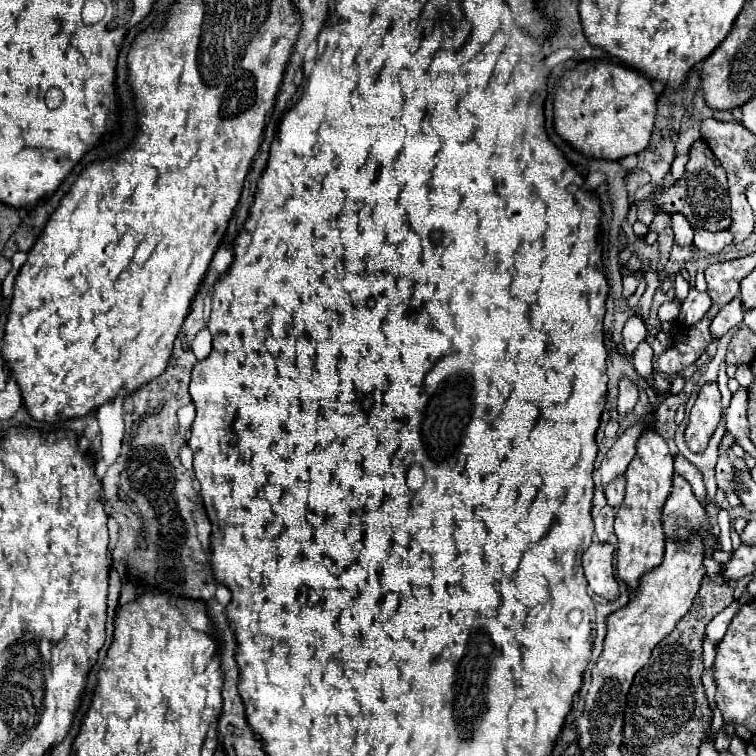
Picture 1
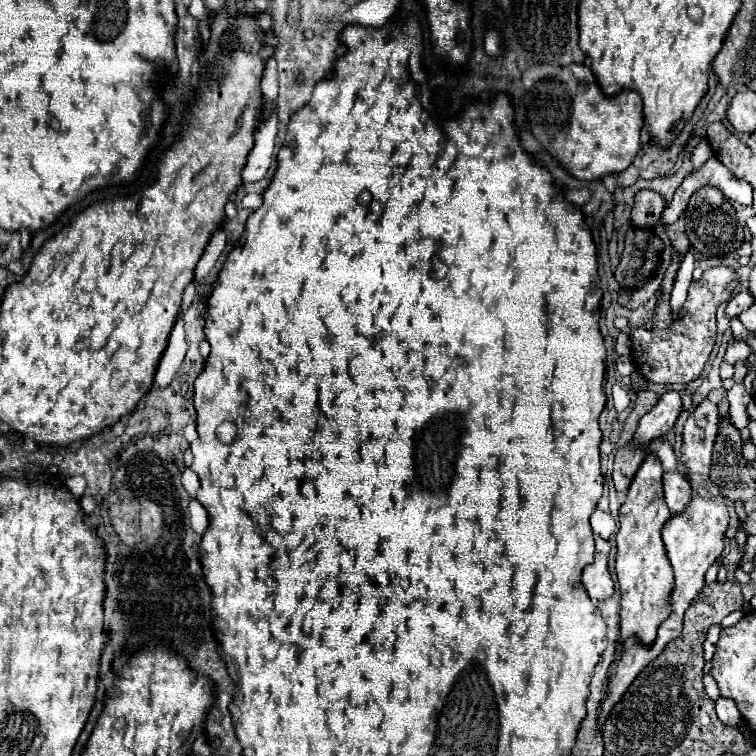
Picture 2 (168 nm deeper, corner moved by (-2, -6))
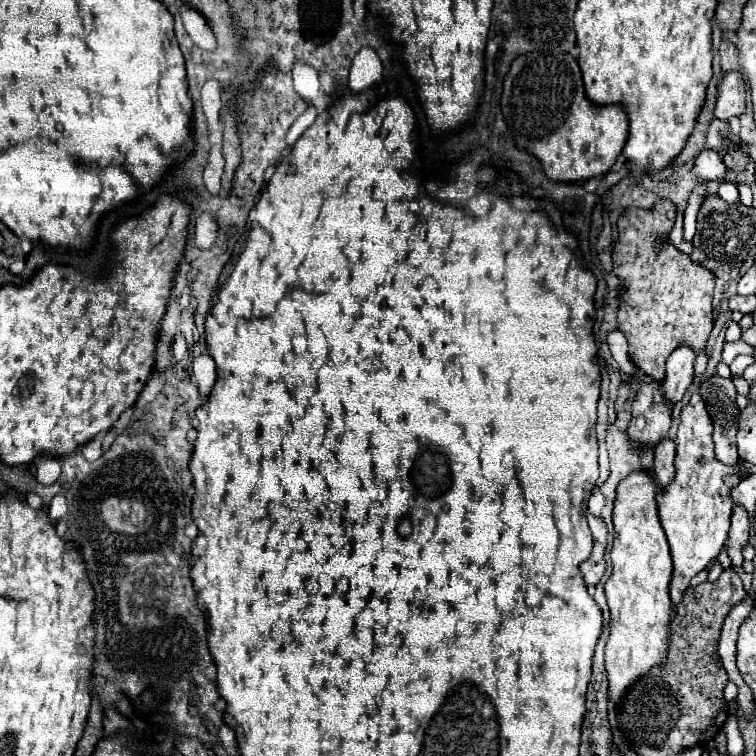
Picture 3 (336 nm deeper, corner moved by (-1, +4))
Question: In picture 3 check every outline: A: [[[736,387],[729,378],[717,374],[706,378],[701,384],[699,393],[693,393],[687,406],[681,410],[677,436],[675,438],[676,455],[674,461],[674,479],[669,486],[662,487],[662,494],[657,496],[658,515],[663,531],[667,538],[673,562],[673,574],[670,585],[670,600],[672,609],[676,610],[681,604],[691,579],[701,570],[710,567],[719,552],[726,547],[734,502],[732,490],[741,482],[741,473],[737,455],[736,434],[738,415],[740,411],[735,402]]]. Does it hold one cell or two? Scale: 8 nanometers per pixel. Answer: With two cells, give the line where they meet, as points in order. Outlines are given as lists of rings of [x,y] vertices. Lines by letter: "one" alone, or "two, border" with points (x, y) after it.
A: two, border (698, 393), (712, 421), (711, 439), (714, 455), (722, 463), (736, 466)

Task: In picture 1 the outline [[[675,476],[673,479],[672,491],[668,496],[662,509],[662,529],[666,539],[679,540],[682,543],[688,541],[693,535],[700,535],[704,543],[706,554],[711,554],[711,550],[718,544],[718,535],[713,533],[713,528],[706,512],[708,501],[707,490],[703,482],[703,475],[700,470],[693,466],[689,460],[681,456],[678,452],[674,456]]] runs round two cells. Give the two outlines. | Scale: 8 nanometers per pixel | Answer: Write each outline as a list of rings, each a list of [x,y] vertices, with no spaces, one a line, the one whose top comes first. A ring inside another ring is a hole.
[[[679,452],[674,456],[674,470],[675,475],[682,476],[689,482],[692,492],[694,496],[696,496],[698,502],[704,507],[707,506],[709,503],[707,490],[700,470],[698,470],[696,466],[693,466],[689,460],[686,460],[684,456],[681,456]]]
[[[674,476],[672,491],[663,506],[661,520],[666,539],[685,543],[693,535],[700,535],[708,555],[718,544],[718,535],[713,533],[706,507],[698,502],[689,482],[682,476]]]

